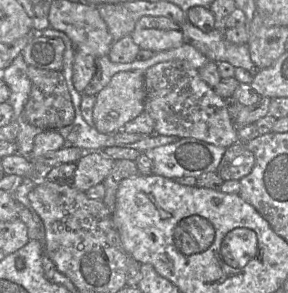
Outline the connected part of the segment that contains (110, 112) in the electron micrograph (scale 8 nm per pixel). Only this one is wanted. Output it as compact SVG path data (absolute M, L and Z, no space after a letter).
M118 72L96 95L93 120L98 132L112 135L144 111L144 73Z

